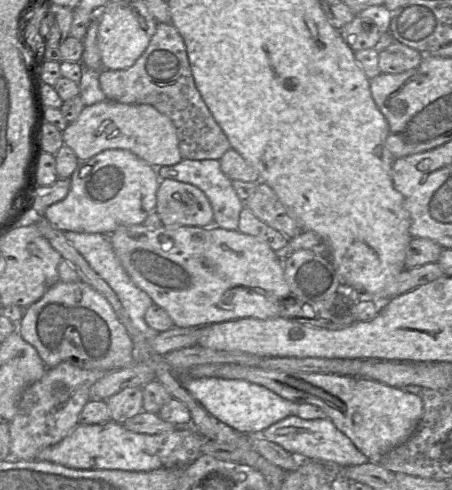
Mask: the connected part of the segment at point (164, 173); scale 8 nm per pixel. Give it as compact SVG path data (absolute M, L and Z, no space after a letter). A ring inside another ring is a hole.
M183 159L175 165L163 166L157 169L159 178L173 179L176 181L189 183L199 188L210 201L213 215L214 225L225 230L238 230L239 216L245 203L237 195L232 180L226 176L220 166L219 160L189 160Z

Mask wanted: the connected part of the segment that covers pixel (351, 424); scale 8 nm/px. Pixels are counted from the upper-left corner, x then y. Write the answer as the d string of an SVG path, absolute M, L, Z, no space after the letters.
M236 363L206 364L217 366L215 377L223 379L240 379L262 385L282 398L296 404L313 404L326 412L327 417L343 432L354 445L369 459L379 463L383 456L396 446L406 442L414 433L423 414L423 401L420 394L401 388L395 388L367 378L351 377L340 374L321 374L305 372L283 372L265 370L257 366L240 365Z

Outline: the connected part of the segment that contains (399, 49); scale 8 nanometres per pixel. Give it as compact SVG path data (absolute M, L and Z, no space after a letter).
M393 41L379 52L379 69L381 73L402 73L419 66L422 58L420 51Z

